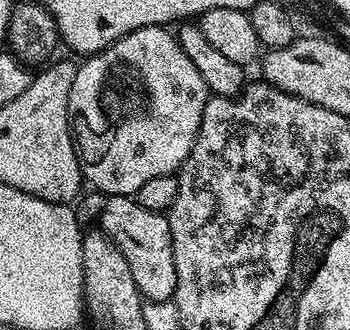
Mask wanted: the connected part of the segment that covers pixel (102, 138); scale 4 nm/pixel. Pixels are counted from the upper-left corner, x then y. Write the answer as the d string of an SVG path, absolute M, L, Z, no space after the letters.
M159 25L142 27L138 31L128 33L121 41L115 41L109 49L91 54L85 60L88 62L84 66L81 64L76 70L73 87L70 89L68 115L71 118L71 131L74 134L76 151L83 166L83 180L88 185L92 184L94 188L101 189L108 197L131 197L136 194L138 187L143 187L149 179L158 179L158 175L167 173L175 174L190 155L196 142L202 123L202 111L206 107L210 94L202 75L198 75L198 67L194 67L186 51L182 51L179 40L173 34L171 37L168 32L167 28Z

